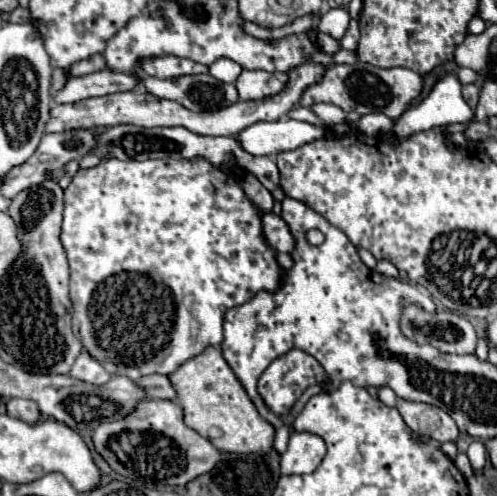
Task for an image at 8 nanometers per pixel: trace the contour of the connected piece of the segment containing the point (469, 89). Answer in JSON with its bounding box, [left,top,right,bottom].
[462,84,480,108]

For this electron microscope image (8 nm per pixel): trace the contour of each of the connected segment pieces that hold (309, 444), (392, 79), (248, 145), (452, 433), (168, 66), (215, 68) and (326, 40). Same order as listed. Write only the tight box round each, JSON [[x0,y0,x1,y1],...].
[[280,432,326,476],[298,62,424,120],[236,118,324,156],[396,398,458,442],[142,56,208,78],[210,58,242,84],[310,30,340,54]]

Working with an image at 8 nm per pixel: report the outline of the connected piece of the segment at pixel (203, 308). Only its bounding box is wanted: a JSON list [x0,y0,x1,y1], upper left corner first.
[60,158,284,380]

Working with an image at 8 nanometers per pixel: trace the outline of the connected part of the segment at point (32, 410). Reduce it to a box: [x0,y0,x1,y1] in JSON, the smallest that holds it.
[6,398,40,422]

